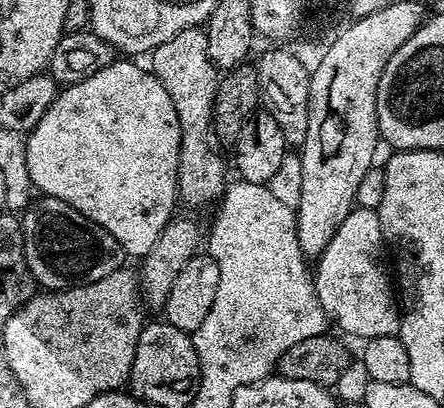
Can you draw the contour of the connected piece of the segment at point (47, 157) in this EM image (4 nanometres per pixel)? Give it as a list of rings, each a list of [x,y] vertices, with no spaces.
[[[115,59],[109,65],[104,65],[102,69],[95,70],[90,77],[82,77],[80,80],[66,84],[58,92],[57,97],[47,107],[45,114],[39,119],[39,123],[28,133],[25,143],[26,165],[30,173],[30,186],[38,194],[46,197],[54,197],[79,211],[89,221],[94,221],[103,231],[107,231],[119,242],[121,248],[125,250],[130,258],[143,259],[153,250],[161,234],[170,228],[169,216],[173,213],[173,208],[178,208],[179,194],[177,191],[177,168],[179,167],[179,151],[181,150],[181,124],[179,115],[175,115],[175,103],[171,101],[171,95],[159,83],[159,79],[148,68],[140,69],[136,65],[136,60],[125,59],[121,61]]]

